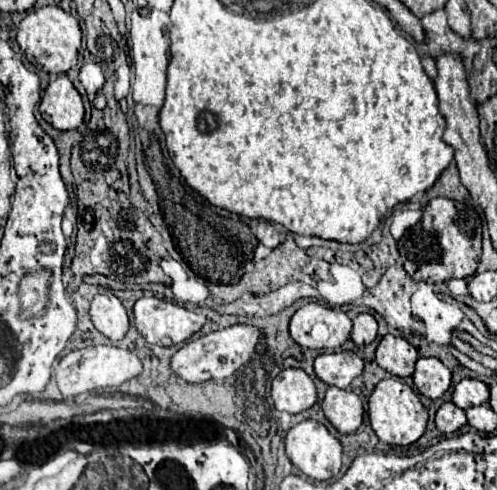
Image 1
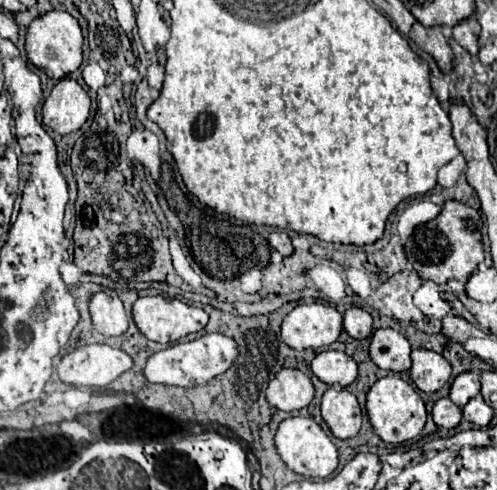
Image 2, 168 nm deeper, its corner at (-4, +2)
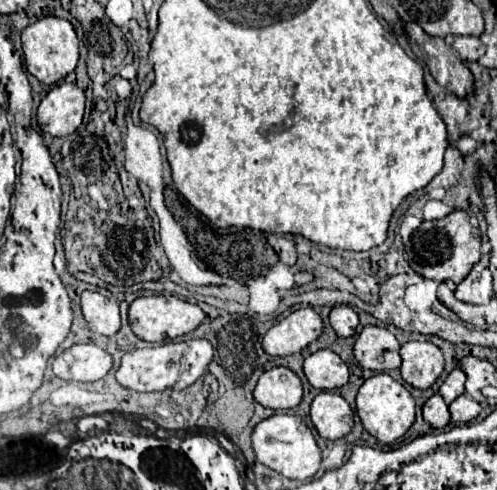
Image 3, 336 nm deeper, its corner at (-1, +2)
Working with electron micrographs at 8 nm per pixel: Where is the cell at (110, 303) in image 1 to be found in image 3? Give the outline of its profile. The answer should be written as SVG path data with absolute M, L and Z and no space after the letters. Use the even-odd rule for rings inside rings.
M84 292L82 294L82 312L92 332L102 336L114 336L120 330L120 310L118 300L106 292Z

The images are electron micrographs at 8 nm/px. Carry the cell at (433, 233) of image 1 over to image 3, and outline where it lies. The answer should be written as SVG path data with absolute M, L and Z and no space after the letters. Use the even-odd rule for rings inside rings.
M454 210L440 220L422 222L414 232L410 266L428 280L452 280L454 284L460 284L480 260L480 240L480 230L470 224L468 214L464 210Z

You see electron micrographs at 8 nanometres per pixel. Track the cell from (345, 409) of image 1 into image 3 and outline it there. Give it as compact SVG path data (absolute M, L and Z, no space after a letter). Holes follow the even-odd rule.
M320 392L310 410L310 418L318 430L318 434L326 440L338 440L344 438L354 424L354 412L350 404L334 392Z

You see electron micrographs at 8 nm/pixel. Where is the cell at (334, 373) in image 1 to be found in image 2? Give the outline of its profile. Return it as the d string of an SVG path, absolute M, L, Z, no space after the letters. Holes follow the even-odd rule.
M325 350L311 362L311 372L325 384L349 386L357 378L357 364L351 356L337 350Z

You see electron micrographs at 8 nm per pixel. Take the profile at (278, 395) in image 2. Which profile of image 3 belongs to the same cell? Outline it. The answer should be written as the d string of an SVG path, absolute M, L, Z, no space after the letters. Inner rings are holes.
M272 368L256 384L254 398L272 410L290 410L302 400L302 382L290 368Z

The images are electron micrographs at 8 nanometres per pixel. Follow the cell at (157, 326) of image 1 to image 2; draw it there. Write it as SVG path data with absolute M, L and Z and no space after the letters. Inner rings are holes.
M145 296L139 298L133 304L133 320L137 324L137 328L143 332L143 336L147 336L153 342L161 342L161 344L171 344L179 338L185 338L187 334L193 332L201 332L209 320L207 312L203 308L197 306L189 306L177 298L163 298L163 296Z

